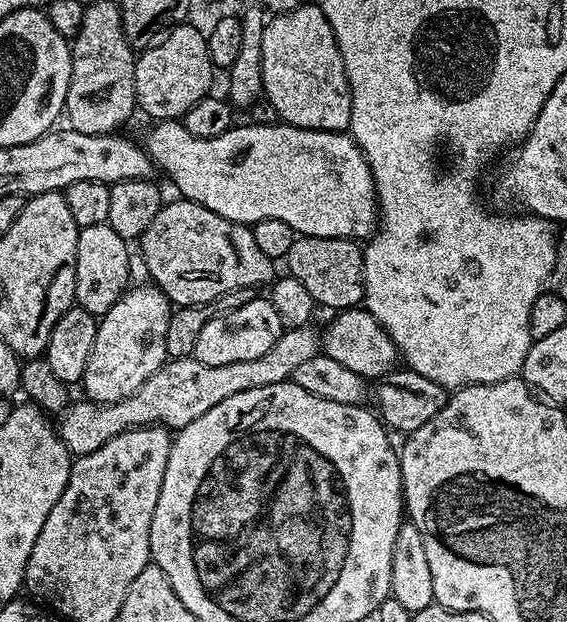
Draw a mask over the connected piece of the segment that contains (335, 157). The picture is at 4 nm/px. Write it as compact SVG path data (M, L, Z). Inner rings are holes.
M165 119L152 125L152 128L148 131L148 136L142 139L142 146L148 152L148 156L152 159L153 164L159 170L161 167L168 174L169 181L180 190L177 192L183 198L194 201L206 209L210 209L210 213L218 213L218 217L226 217L232 223L251 225L263 219L273 219L274 221L286 221L286 225L290 225L290 229L294 229L297 236L338 237L339 239L355 239L357 241L367 240L375 232L378 226L378 204L376 201L374 177L366 157L360 151L360 146L356 144L351 134L342 131L315 131L305 127L291 127L289 123L283 121L274 125L249 122L247 126L239 127L239 125L233 125L228 131L222 133L221 136L203 139L202 137L191 136L184 128L183 122Z

